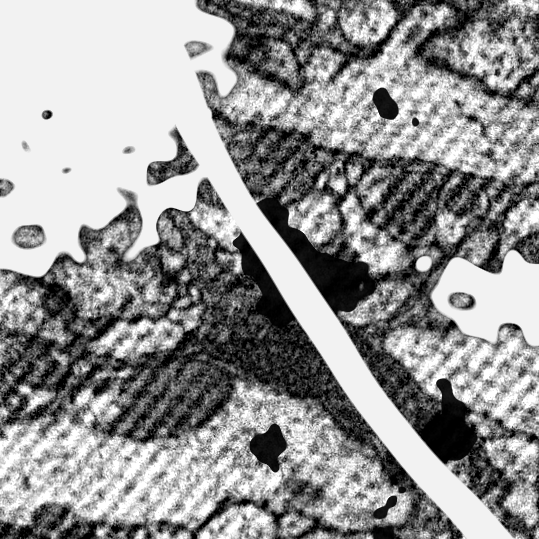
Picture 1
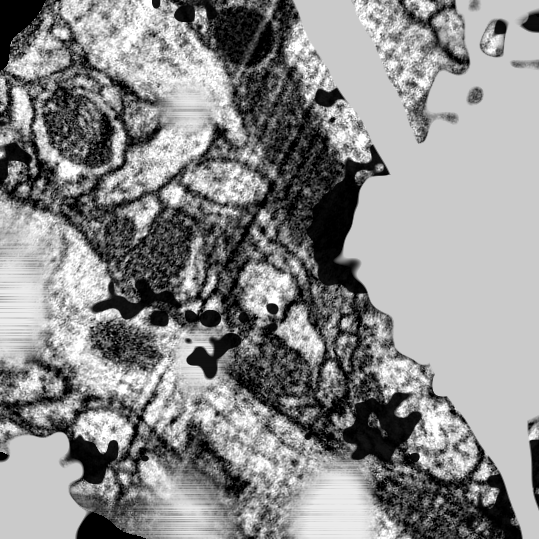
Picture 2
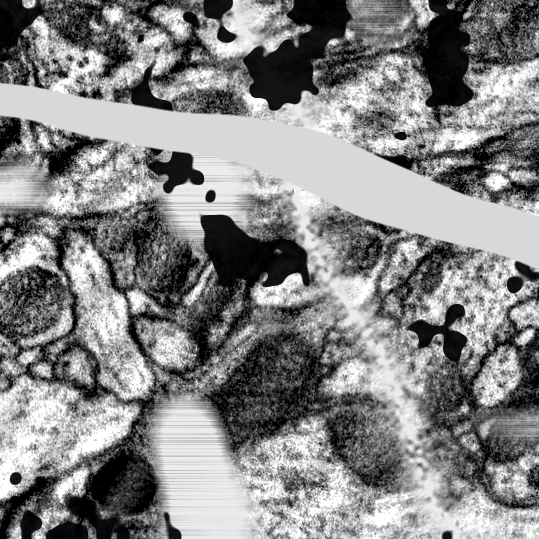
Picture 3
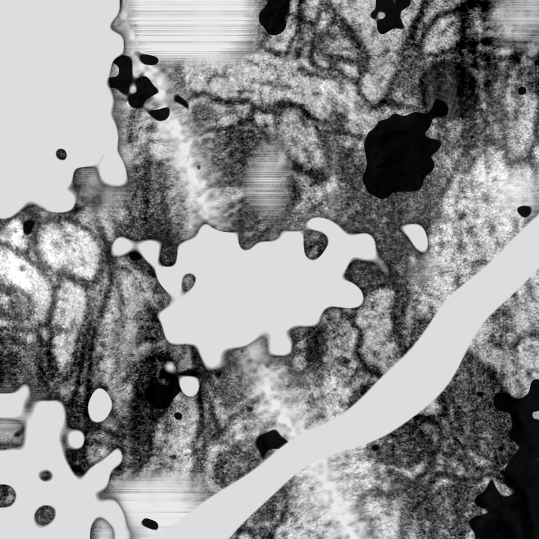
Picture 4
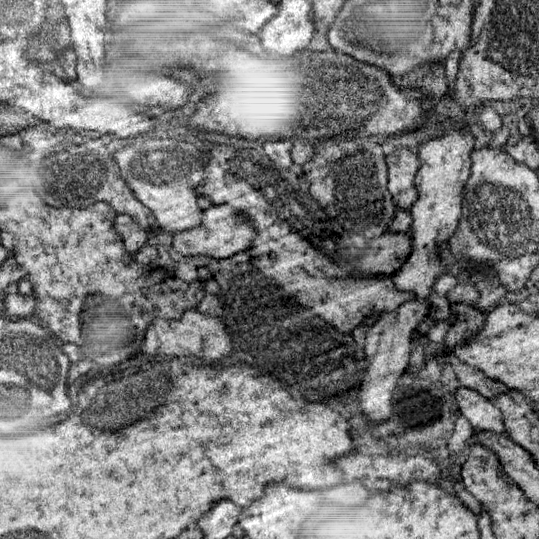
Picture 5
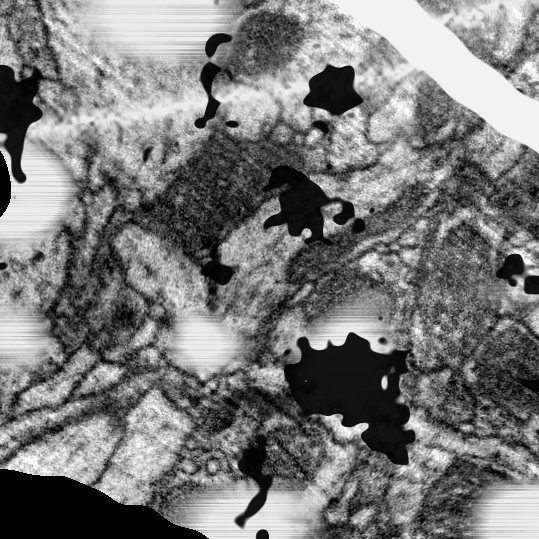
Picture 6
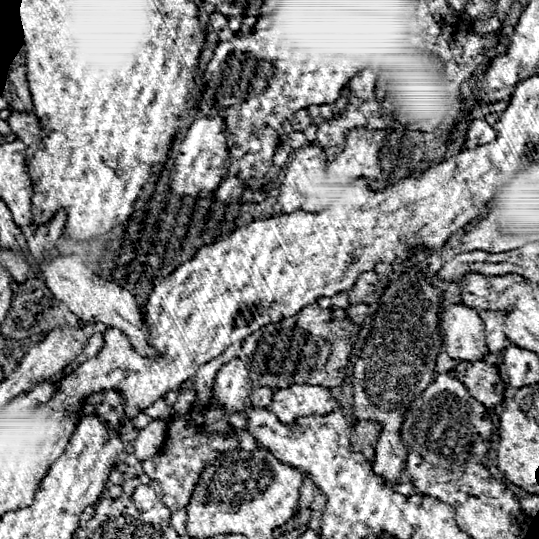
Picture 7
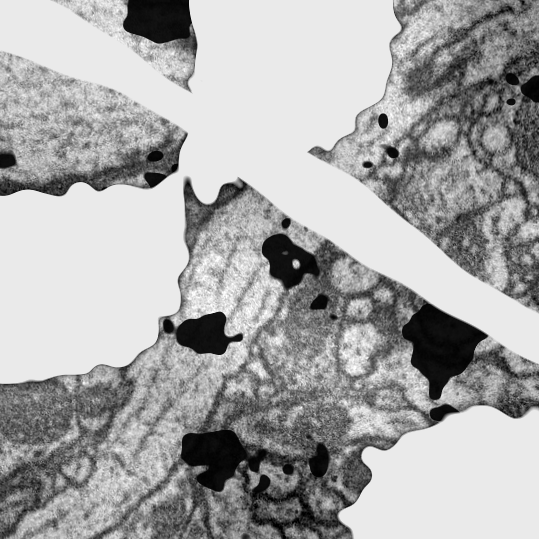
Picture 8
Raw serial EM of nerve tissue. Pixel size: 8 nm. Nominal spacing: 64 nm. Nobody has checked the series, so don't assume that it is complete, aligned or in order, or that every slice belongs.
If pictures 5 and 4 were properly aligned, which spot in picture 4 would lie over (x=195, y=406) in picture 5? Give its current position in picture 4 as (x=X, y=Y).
(x=485, y=346)

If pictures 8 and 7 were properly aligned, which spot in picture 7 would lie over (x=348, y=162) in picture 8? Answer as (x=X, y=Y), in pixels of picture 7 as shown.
(x=184, y=353)

